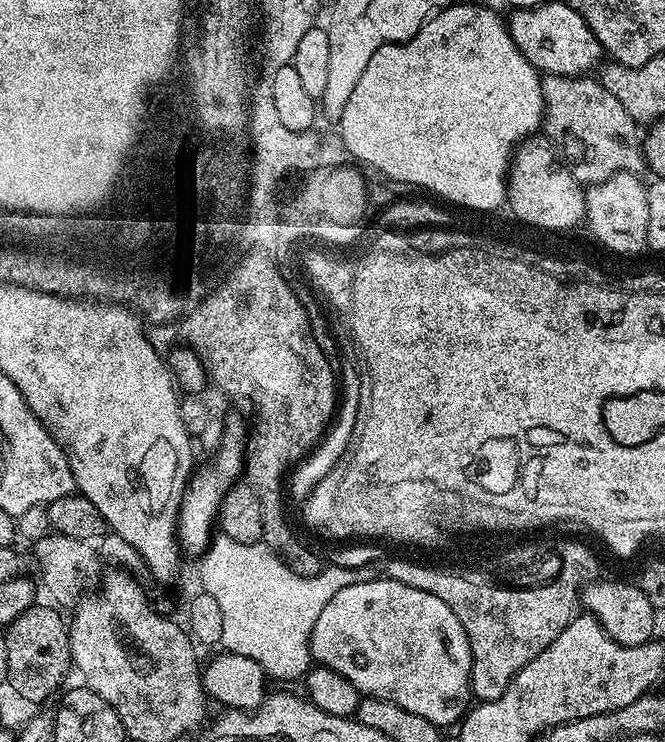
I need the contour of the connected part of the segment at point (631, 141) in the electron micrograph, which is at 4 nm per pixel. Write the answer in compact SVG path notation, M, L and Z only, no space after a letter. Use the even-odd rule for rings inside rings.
M545 75L542 83L547 135L554 141L559 155L572 169L577 180L591 186L601 184L603 180L608 180L619 172L640 174L645 171L646 161L641 125L637 124L634 118L630 118L630 114L626 114L622 102L618 102L618 98L614 98L614 94L610 94L610 90L606 90L606 86L601 84L599 79L588 76Z

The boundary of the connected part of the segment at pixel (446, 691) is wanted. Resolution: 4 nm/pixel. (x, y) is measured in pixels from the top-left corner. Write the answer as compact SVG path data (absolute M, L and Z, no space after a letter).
M387 578L346 586L346 590L338 590L338 594L326 602L314 624L308 647L311 659L319 667L337 672L364 696L389 700L402 706L402 710L410 710L410 714L418 714L441 726L455 725L469 711L472 651L466 630L462 630L458 614L454 614L442 598L434 598L434 594L426 594L426 590L414 590L414 586Z

